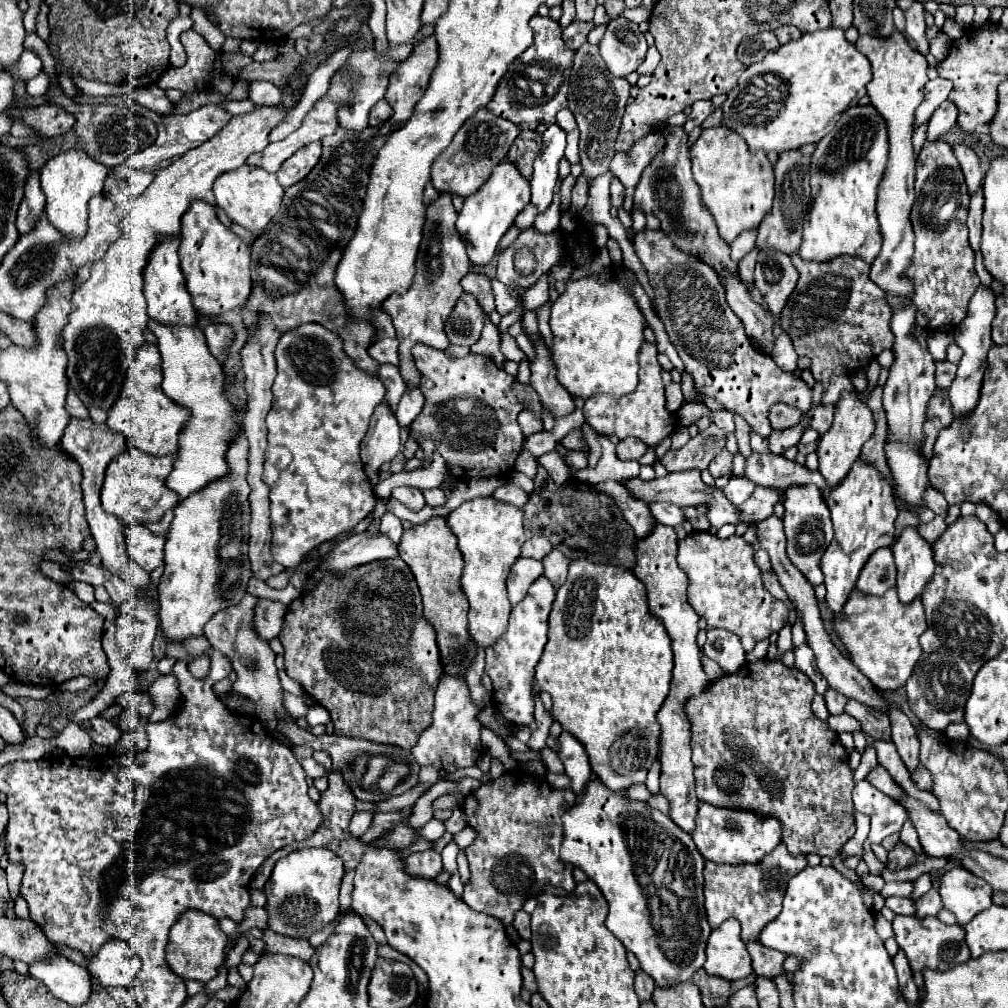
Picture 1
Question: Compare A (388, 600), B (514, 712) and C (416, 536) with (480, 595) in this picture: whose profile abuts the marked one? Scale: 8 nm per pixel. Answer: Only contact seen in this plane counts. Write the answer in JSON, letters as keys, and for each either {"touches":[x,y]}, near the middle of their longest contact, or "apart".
{"A":"apart","B":{"touches":[504,632]},"C":{"touches":[459,581]}}

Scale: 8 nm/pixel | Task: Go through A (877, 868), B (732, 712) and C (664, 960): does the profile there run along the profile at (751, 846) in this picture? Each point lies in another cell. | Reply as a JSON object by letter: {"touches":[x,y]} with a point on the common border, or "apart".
{"A":"apart","B":{"touches":[749,809]},"C":{"touches":[697,847]}}

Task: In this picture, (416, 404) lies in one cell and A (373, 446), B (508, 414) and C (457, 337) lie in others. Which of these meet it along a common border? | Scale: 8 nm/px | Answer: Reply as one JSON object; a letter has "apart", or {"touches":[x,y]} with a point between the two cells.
{"A":{"touches":[397,419]},"B":{"touches":[422,406]},"C":"apart"}

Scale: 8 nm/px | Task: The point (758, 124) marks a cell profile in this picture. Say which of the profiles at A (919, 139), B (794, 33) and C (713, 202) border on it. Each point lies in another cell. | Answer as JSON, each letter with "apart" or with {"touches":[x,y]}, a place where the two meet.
{"A":"apart","B":{"touches":[792,40]},"C":{"touches":[744,139]}}

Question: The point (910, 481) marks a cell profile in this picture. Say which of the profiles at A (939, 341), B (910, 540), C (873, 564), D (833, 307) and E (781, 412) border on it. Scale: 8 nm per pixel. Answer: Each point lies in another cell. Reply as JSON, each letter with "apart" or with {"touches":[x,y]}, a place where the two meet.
{"A":{"touches":[931,354]},"B":"apart","C":"apart","D":{"touches":[891,329]},"E":"apart"}

